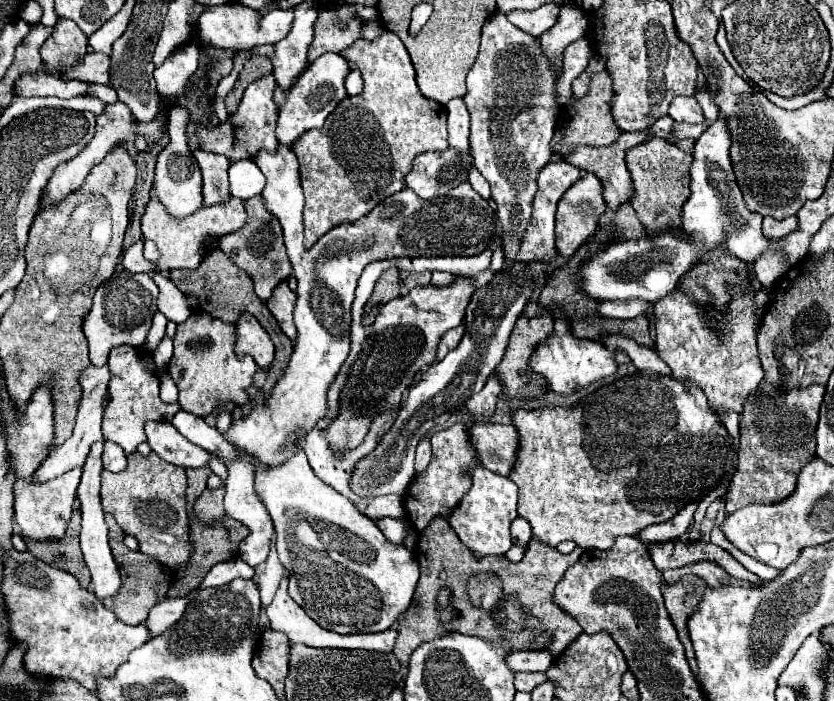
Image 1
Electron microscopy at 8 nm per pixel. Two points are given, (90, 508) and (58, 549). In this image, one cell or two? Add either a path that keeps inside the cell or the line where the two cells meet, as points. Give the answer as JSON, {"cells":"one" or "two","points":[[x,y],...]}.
{"cells":"two","points":[[78,505],[82,514],[79,541],[86,567],[91,573],[91,588]]}

